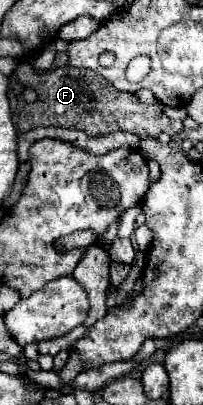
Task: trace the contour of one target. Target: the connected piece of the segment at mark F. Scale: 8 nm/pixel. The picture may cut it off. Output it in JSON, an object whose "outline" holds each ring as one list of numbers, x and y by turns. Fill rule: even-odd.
{"outline":[[55,68,45,74,27,72,25,78,21,78,25,86,33,86,37,92,37,100,33,104,23,104,17,116,17,130,27,132,35,126,57,126,57,128,71,128,81,130,87,136,105,136,115,130,133,132,139,138,155,138,161,132,167,132,171,138,177,138,183,132,181,120,171,120,165,116,163,106,147,106,141,104,133,94,119,92,101,76,97,76,91,70,83,68]]}

